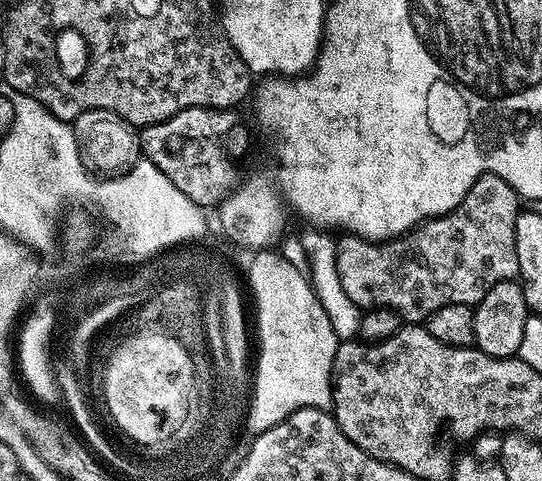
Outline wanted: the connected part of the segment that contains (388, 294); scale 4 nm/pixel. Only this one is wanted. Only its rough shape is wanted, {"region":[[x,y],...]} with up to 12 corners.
{"region":[[478,176],[390,240],[343,234],[361,310],[423,322],[514,280],[521,197]]}

